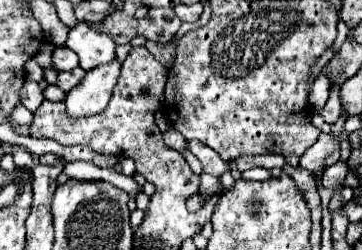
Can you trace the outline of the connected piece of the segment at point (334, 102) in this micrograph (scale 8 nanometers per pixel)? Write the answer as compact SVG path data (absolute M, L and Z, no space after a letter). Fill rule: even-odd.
M340 84L330 90L330 98L328 98L326 106L320 110L320 114L324 116L326 122L338 120L338 116L340 116Z

